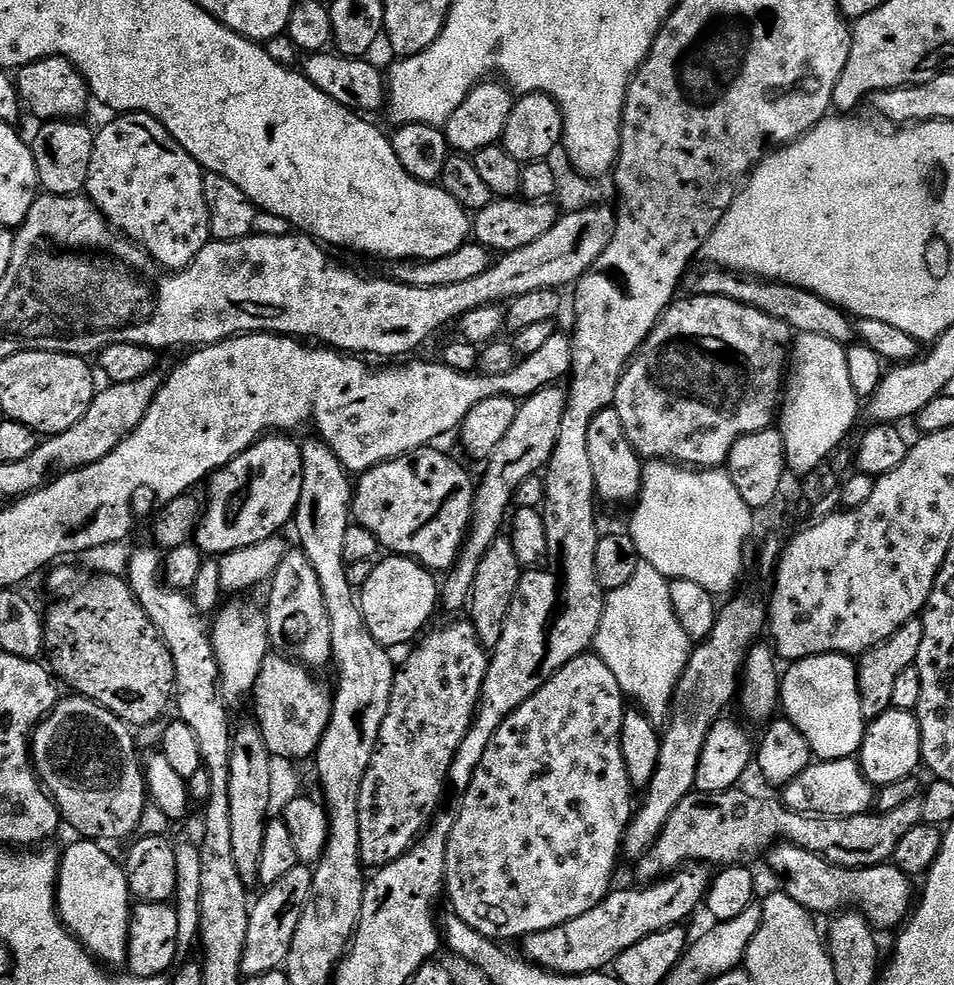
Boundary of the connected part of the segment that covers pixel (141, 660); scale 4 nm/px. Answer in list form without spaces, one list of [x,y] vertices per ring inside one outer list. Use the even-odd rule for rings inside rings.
[[[123,575],[120,576],[92,576],[84,585],[73,587],[49,612],[43,613],[44,621],[44,651],[43,655],[48,656],[46,664],[54,673],[57,681],[61,685],[69,684],[73,693],[85,696],[88,700],[100,704],[106,710],[110,710],[110,714],[114,714],[122,723],[129,726],[137,726],[136,724],[148,724],[144,726],[152,726],[155,720],[163,721],[165,719],[164,711],[170,708],[174,700],[176,690],[176,671],[174,670],[174,658],[168,652],[166,642],[160,637],[160,631],[154,626],[154,622],[150,622],[150,618],[146,614],[146,610],[142,610],[142,606],[138,602],[138,598],[132,592],[132,587],[128,585],[127,579]]]

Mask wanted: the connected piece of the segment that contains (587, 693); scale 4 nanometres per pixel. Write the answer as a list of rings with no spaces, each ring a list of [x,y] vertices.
[[[585,654],[566,662],[558,674],[549,678],[529,700],[522,702],[507,716],[502,726],[498,726],[494,738],[490,738],[490,746],[486,746],[486,754],[482,754],[482,762],[478,762],[478,770],[474,770],[470,786],[462,794],[461,800],[464,801],[460,804],[460,812],[455,813],[454,830],[446,846],[446,900],[452,903],[451,911],[462,918],[466,926],[497,942],[519,941],[535,932],[562,926],[594,910],[594,906],[601,904],[609,892],[613,891],[612,879],[616,876],[616,863],[621,863],[624,835],[634,815],[634,789],[626,774],[626,762],[622,758],[622,718],[625,711],[626,697],[610,666],[606,666],[600,656]]]

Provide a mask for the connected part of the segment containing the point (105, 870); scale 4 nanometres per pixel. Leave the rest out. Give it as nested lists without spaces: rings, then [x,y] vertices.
[[[91,838],[77,839],[77,844],[69,846],[60,856],[60,874],[56,878],[56,911],[64,927],[79,940],[88,952],[91,952],[101,964],[123,965],[128,958],[128,927],[132,917],[132,904],[128,891],[128,875],[123,867],[107,852],[103,843]]]

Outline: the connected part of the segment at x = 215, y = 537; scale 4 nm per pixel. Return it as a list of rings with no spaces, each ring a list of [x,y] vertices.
[[[265,434],[226,467],[212,473],[206,484],[208,501],[203,501],[200,525],[197,526],[194,537],[196,547],[205,557],[219,558],[232,551],[242,550],[243,547],[279,537],[284,532],[283,528],[293,523],[298,498],[302,498],[302,454],[300,444],[292,439],[288,434]]]

